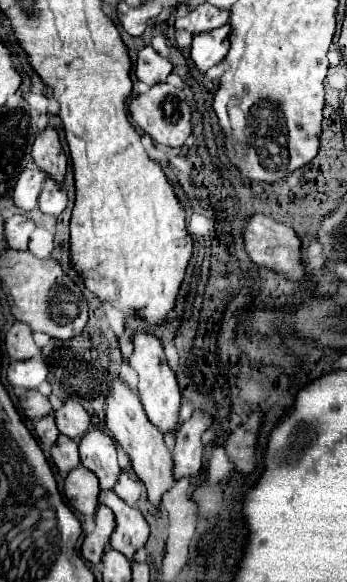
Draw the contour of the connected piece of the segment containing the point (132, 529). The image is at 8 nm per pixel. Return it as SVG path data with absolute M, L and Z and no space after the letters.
M113 489L99 491L99 503L107 505L115 513L117 527L111 533L109 545L123 553L125 557L131 557L139 547L145 545L149 537L149 525L139 509L127 505Z

